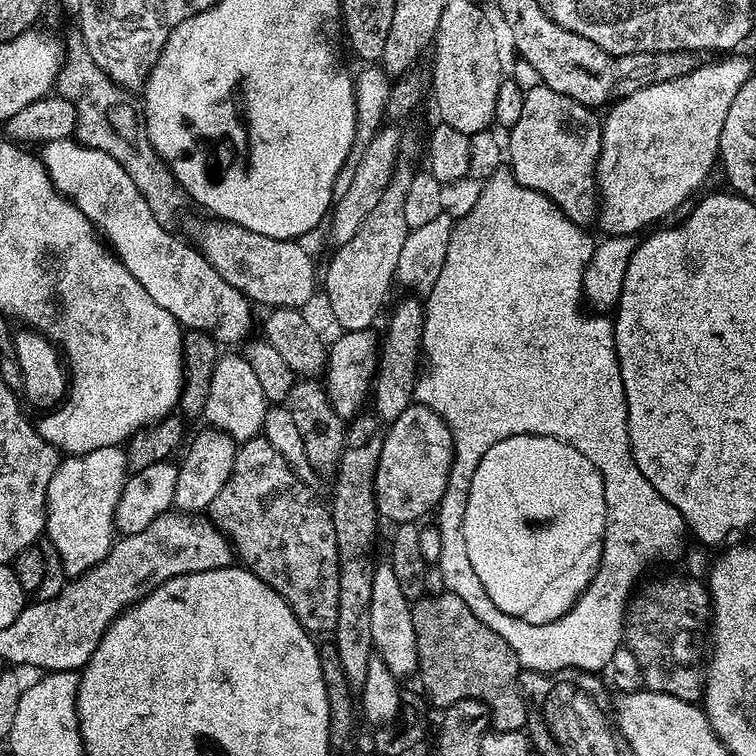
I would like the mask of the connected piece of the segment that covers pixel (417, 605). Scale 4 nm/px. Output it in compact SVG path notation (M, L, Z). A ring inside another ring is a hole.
M447 590L435 594L425 594L413 603L412 617L414 618L414 638L418 646L418 662L420 663L418 681L420 680L421 686L424 687L424 689L422 689L423 695L427 697L433 705L436 703L438 706L437 709L446 709L459 700L480 700L488 707L491 727L497 732L519 732L525 727L523 725L524 723L529 723L530 709L527 700L524 698L524 693L520 690L519 679L522 669L520 663L516 661L514 650L510 650L510 646L506 646L506 642L502 642L502 638L498 638L498 634L494 634L494 630L490 630L490 626L478 622L478 618L474 618L474 614L470 614L470 606L466 606L466 602L462 602L462 598L458 598L458 594Z

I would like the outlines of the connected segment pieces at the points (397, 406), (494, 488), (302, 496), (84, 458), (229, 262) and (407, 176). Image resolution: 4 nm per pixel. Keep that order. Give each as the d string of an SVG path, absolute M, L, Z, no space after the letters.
M404 300L392 312L392 317L388 320L388 333L382 336L382 355L378 365L378 377L374 382L374 404L376 400L375 415L381 421L391 422L405 412L416 398L416 381L418 373L422 368L422 345L424 343L424 304L416 300Z
M511 436L490 448L482 458L482 462L478 464L478 470L474 472L474 478L470 482L470 498L466 502L466 518L462 526L462 534L466 534L466 551L470 557L470 566L474 566L482 586L486 586L486 594L490 594L490 602L494 602L498 610L531 624L554 622L562 618L562 614L569 612L576 599L586 590L585 580L556 580L556 576L560 574L564 576L566 570L564 572L556 568L552 570L552 566L540 566L538 570L536 566L536 572L510 572L506 566L506 560L508 560L506 546L510 544L520 546L520 540L522 540L520 524L524 524L526 520L554 518L560 514L562 514L562 520L558 520L554 528L562 528L560 524L564 524L564 530L568 526L574 528L574 538L578 540L578 544L582 544L576 548L576 554L586 552L588 546L598 536L604 536L606 526L604 480L594 466L594 462L586 458L586 454L582 454L574 446L549 436Z
M261 434L253 440L245 440L237 447L234 470L214 498L210 519L232 546L243 567L249 568L266 586L270 586L294 610L298 622L309 634L331 633L338 622L338 542L334 538L334 522L329 505L312 493L309 485L299 480L298 474Z
M123 447L90 450L81 456L69 455L61 459L54 478L48 487L48 507L46 509L46 540L52 543L65 577L83 576L94 566L104 561L117 539L116 508L120 505L125 483L130 475L128 453Z
M219 218L209 219L209 224L200 230L198 247L203 256L208 259L210 266L234 286L243 296L247 296L253 305L268 304L269 309L274 308L299 308L312 300L312 295L318 292L318 268L312 261L312 256L303 248L303 243L294 240L279 240L278 238L266 238L266 234L254 234L254 230L246 230L242 226L232 224L228 220Z
M400 170L395 173L392 183L388 185L370 218L362 222L358 234L354 234L350 242L339 245L328 269L325 272L323 269L322 292L328 295L328 308L343 331L371 329L372 323L379 318L380 311L384 308L388 291L394 288L396 268L400 265L400 255L410 231L404 203L412 178L411 171Z

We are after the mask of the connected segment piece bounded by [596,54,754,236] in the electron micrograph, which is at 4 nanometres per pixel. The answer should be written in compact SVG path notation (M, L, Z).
M740 54L713 59L716 60L713 64L701 63L685 76L670 82L658 82L629 96L622 96L607 109L608 117L605 115L602 120L602 146L596 167L598 225L604 234L631 236L639 233L639 228L647 229L657 222L667 221L664 219L671 212L678 211L707 182L712 167L718 164L726 110L730 110L734 94L738 94L738 90L742 90L742 86L754 74L751 62L744 56L736 55Z

